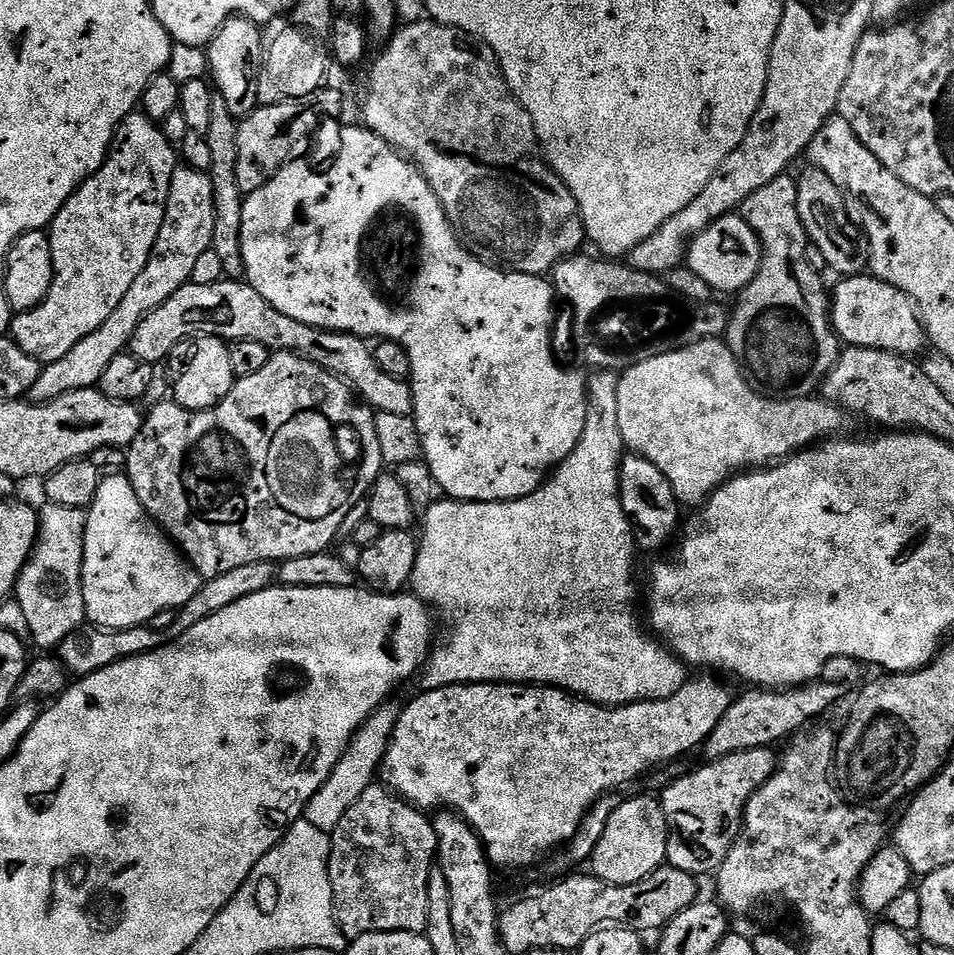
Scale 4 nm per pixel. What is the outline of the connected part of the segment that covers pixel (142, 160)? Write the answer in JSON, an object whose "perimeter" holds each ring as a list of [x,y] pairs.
{"perimeter":[[[143,112],[132,113],[116,129],[103,166],[84,181],[62,210],[58,210],[48,232],[54,258],[54,282],[50,286],[50,294],[46,294],[37,308],[15,313],[10,325],[11,339],[19,348],[26,350],[30,358],[39,360],[41,365],[66,358],[66,354],[70,354],[70,350],[86,338],[86,334],[94,334],[94,330],[98,330],[98,326],[102,326],[102,322],[118,310],[118,302],[126,298],[126,290],[130,290],[130,286],[134,286],[134,278],[142,274],[154,250],[158,230],[162,230],[162,218],[166,214],[170,194],[170,178],[178,166],[176,152],[177,149],[165,138],[163,129],[155,121]]]}

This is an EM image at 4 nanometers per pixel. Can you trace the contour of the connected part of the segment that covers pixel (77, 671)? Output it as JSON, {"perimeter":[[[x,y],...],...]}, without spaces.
{"perimeter":[[[273,561],[250,562],[246,566],[238,566],[227,574],[222,574],[213,580],[204,580],[201,583],[198,594],[186,602],[186,606],[177,611],[174,618],[174,626],[170,630],[156,632],[150,626],[142,628],[97,628],[85,626],[79,632],[70,634],[58,649],[58,659],[73,677],[89,676],[106,666],[116,664],[119,660],[141,656],[147,652],[154,651],[164,644],[176,641],[179,636],[186,634],[186,630],[198,626],[198,622],[206,622],[218,610],[226,610],[226,606],[234,606],[234,602],[242,602],[242,598],[250,598],[250,594],[258,594],[262,590],[273,587],[278,576],[278,568]]]}

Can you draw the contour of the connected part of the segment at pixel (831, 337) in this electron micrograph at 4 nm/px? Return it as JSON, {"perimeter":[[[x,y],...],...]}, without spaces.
{"perimeter":[[[785,174],[766,182],[762,190],[754,190],[738,210],[738,214],[760,238],[764,257],[758,274],[735,297],[736,309],[730,312],[726,343],[734,358],[744,369],[748,383],[758,392],[777,400],[803,400],[823,385],[824,380],[834,370],[842,351],[842,341],[832,327],[830,292],[824,289],[825,277],[807,262],[807,248],[810,243],[808,231],[804,229],[798,214],[798,186],[791,175]]]}

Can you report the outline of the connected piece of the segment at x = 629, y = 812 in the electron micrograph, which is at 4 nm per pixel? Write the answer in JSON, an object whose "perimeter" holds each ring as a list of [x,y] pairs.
{"perimeter":[[[636,796],[633,800],[621,799],[614,814],[602,830],[602,838],[594,850],[590,861],[591,875],[602,878],[614,886],[630,886],[650,878],[660,868],[665,867],[668,858],[668,823],[659,799]]]}

